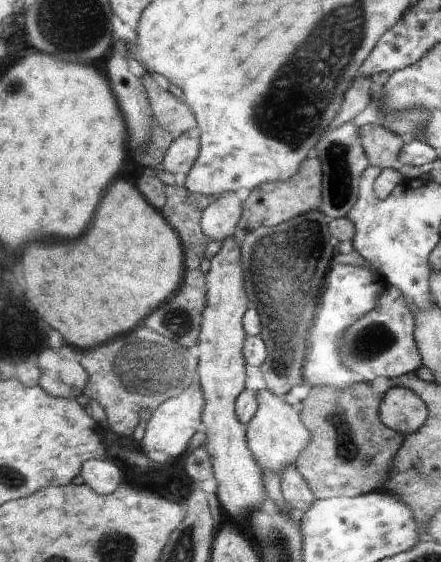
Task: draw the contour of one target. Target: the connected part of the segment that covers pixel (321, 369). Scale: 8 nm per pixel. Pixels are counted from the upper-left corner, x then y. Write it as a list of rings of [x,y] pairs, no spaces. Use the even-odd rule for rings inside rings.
[[[335,264],[326,275],[325,287],[326,291],[320,300],[320,309],[316,313],[316,319],[309,333],[308,363],[302,367],[302,379],[310,386],[330,385],[344,389],[358,379],[354,378],[357,373],[352,373],[346,367],[342,367],[336,341],[356,319],[360,319],[362,315],[366,315],[376,307],[378,297],[384,293],[388,284],[378,272],[366,265]]]

